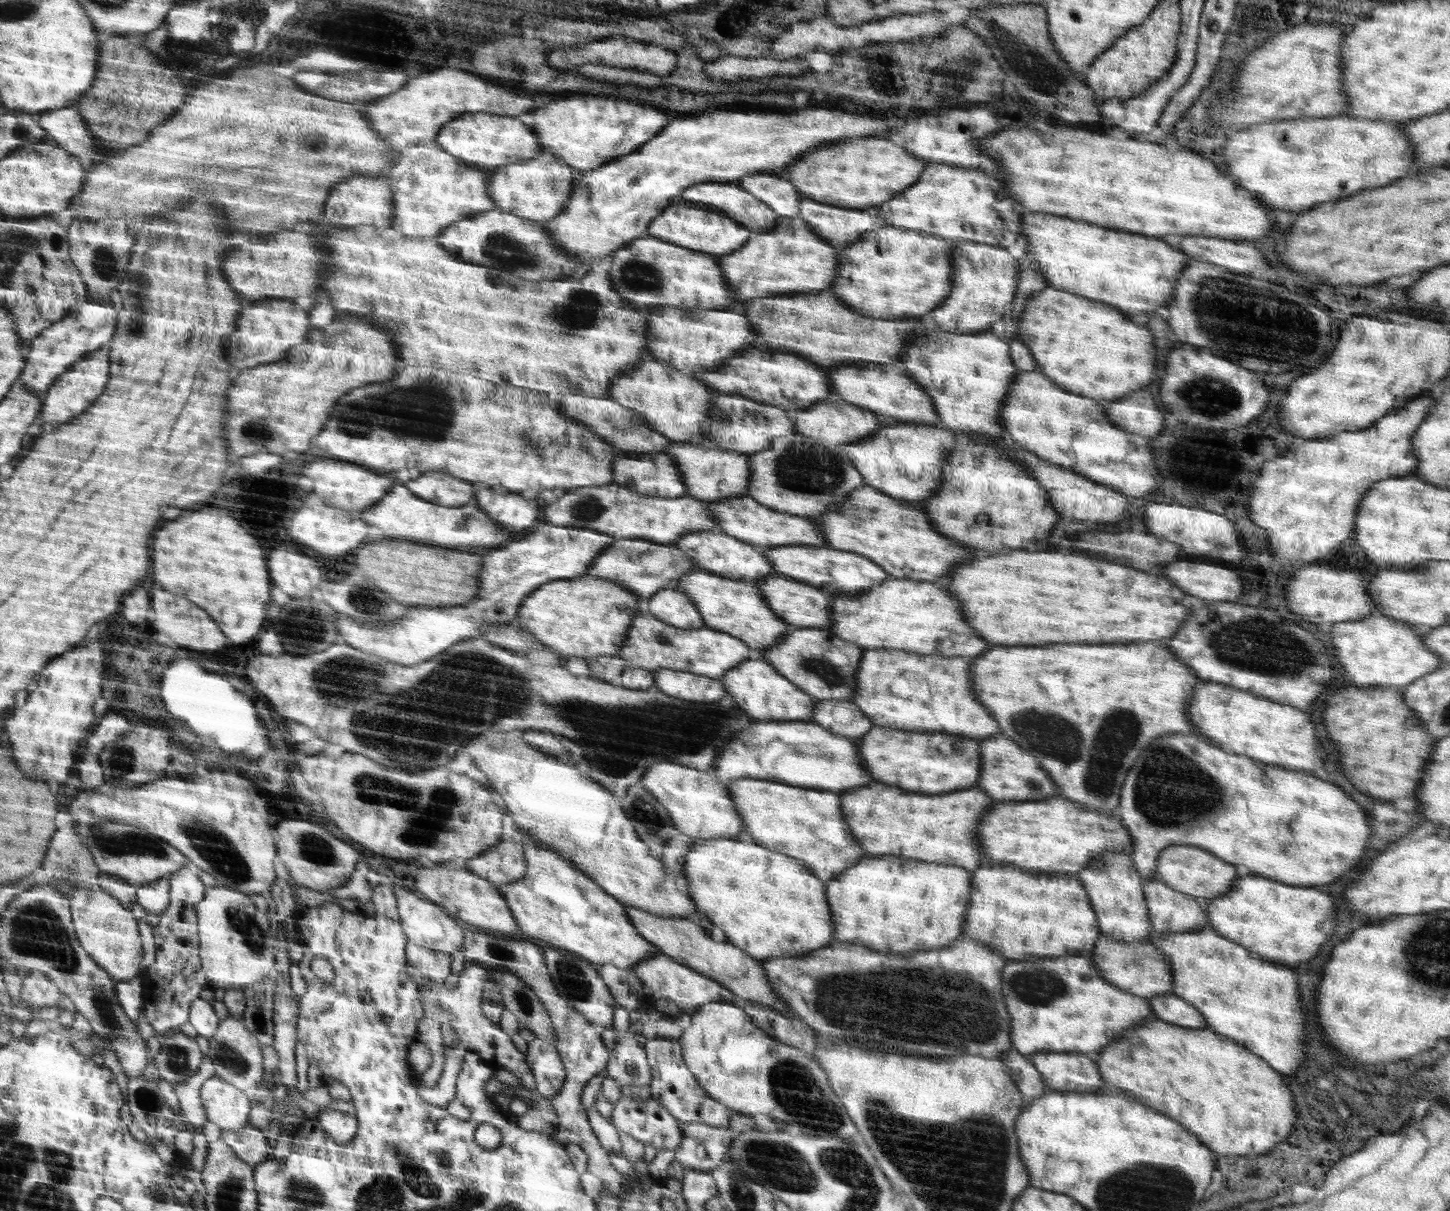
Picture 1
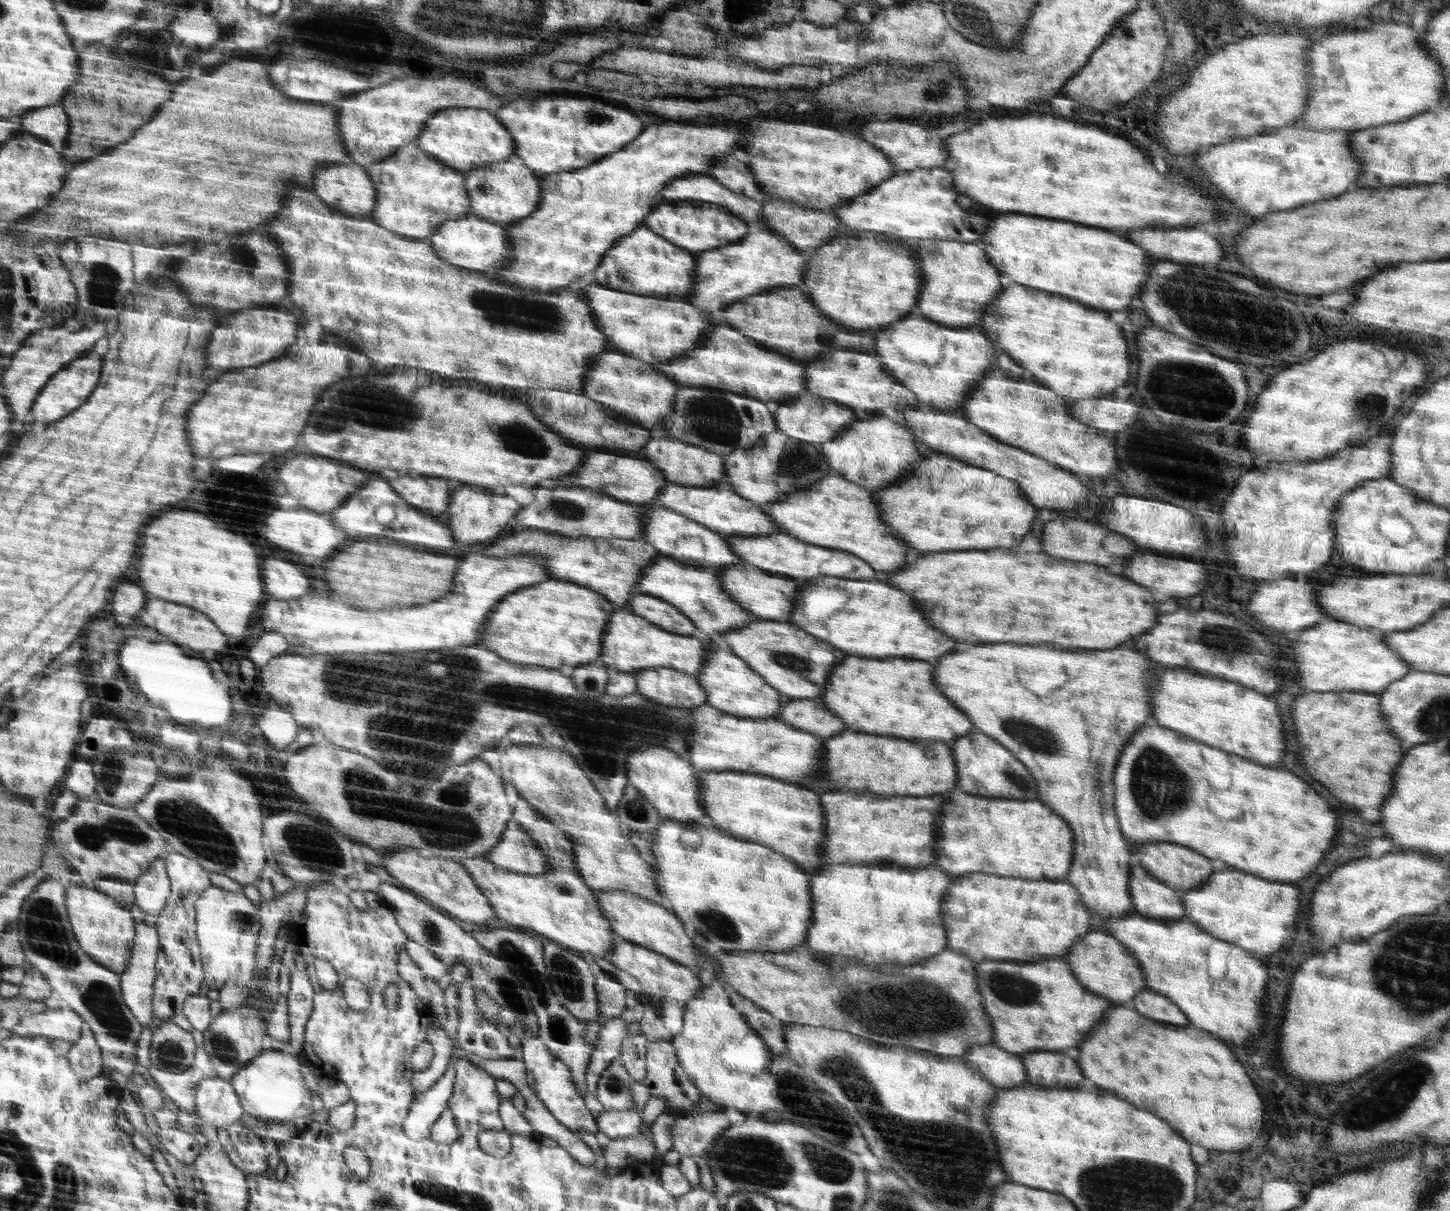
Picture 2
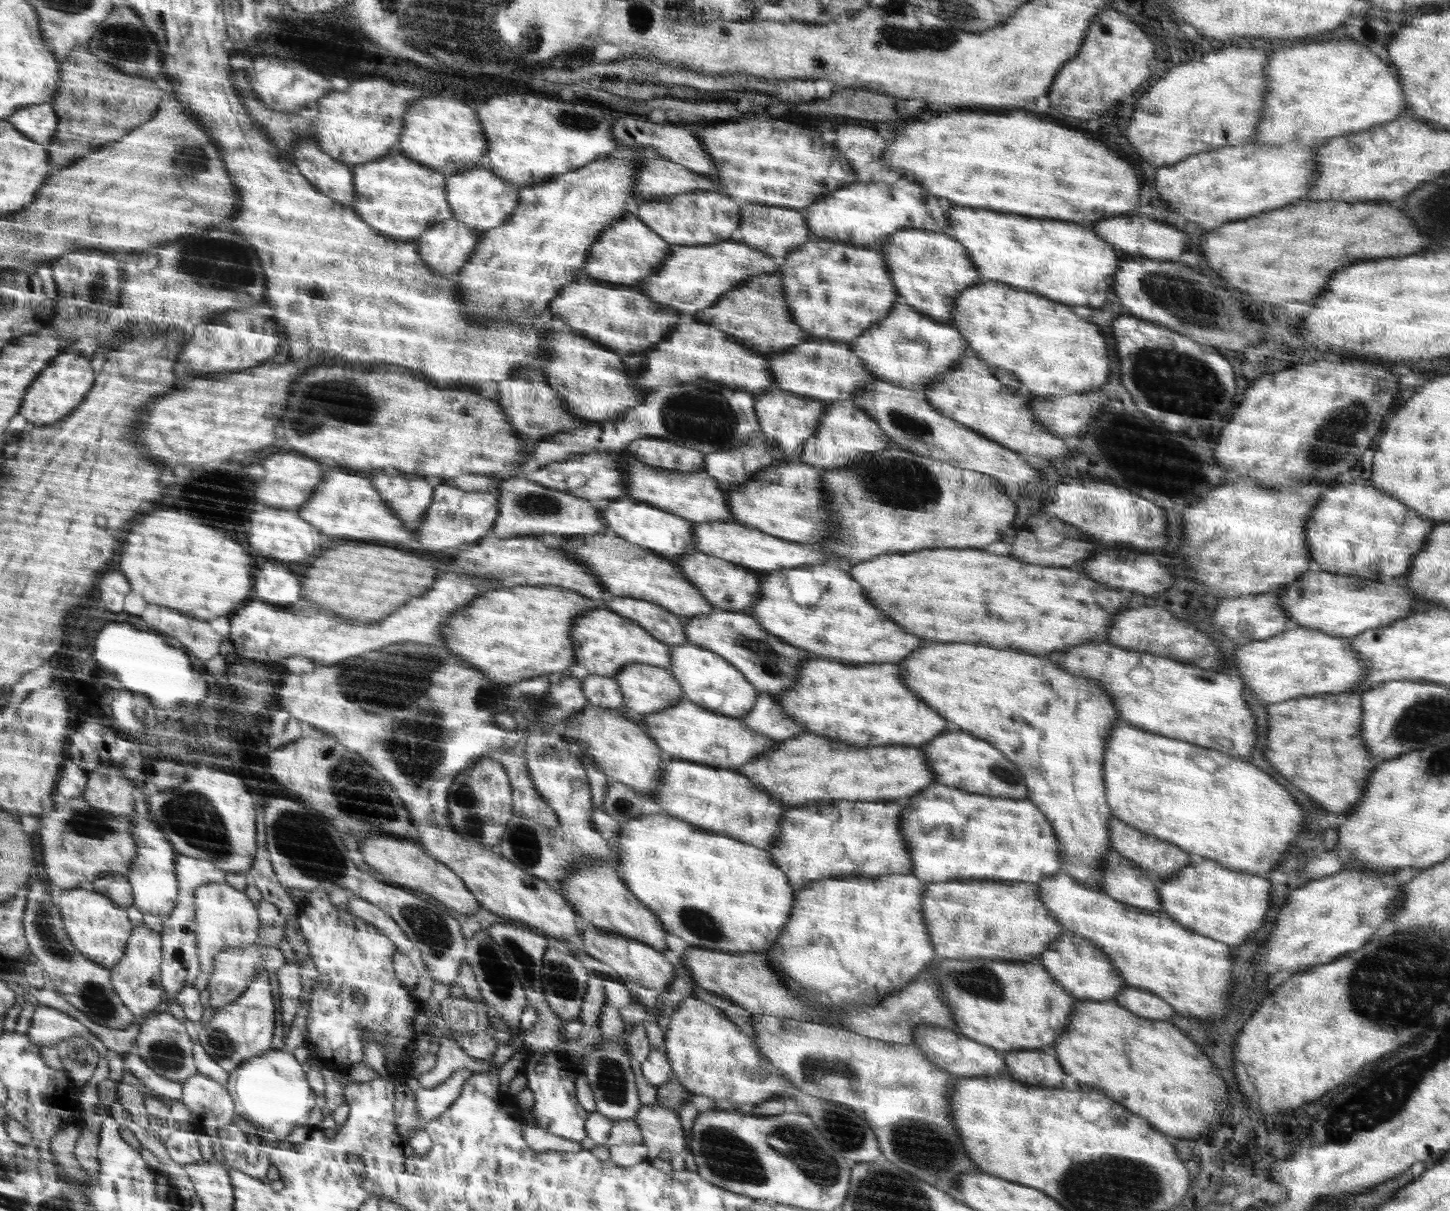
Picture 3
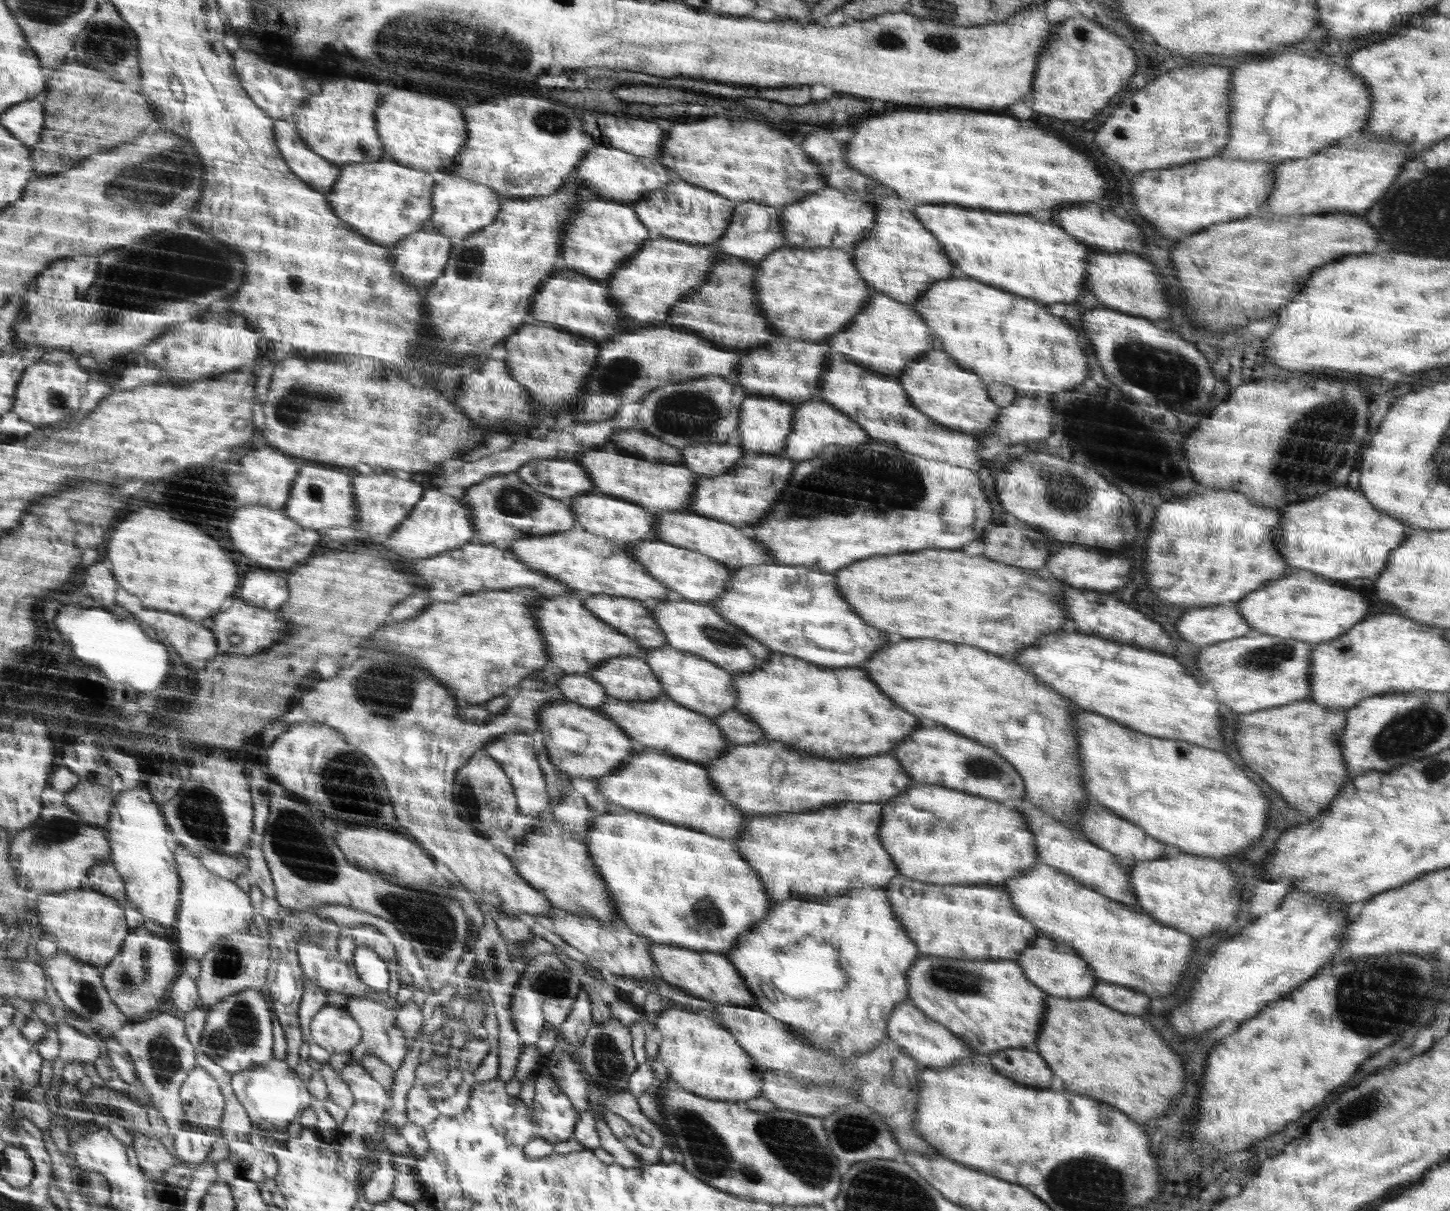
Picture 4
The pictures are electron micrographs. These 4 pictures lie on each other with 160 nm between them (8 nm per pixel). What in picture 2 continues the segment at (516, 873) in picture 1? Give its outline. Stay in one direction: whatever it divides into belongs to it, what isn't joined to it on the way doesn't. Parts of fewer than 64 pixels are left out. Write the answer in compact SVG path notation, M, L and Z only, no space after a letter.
M510 822L504 839L492 850L487 851L484 858L512 872L531 875L549 872L546 856L518 822Z

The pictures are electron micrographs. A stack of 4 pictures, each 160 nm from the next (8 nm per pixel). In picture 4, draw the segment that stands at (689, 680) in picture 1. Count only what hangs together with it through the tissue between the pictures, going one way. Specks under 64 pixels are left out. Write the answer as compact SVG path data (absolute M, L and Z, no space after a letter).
M617 656L594 667L588 675L604 685L608 696L614 699L642 702L664 694L660 679L641 657Z

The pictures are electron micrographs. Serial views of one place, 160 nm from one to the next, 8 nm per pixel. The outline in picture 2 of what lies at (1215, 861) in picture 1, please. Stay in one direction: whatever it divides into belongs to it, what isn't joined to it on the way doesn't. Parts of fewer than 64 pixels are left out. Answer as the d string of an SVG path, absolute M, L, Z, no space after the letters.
M1144 843L1144 846L1131 848L1130 851L1133 858L1141 863L1150 876L1181 892L1194 889L1205 883L1205 880L1209 879L1209 876L1214 872L1214 868L1210 864L1210 858L1180 844Z

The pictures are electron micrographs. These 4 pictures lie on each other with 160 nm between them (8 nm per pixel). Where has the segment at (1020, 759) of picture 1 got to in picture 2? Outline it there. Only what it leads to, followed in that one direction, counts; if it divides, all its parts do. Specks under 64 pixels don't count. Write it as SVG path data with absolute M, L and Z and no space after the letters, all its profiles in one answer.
M978 730L958 737L953 744L959 770L957 788L970 795L1008 800L1036 800L1041 790L1029 768L1014 752Z

